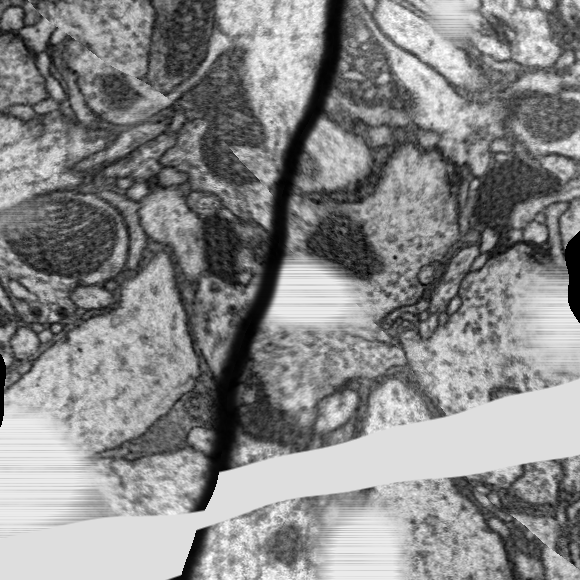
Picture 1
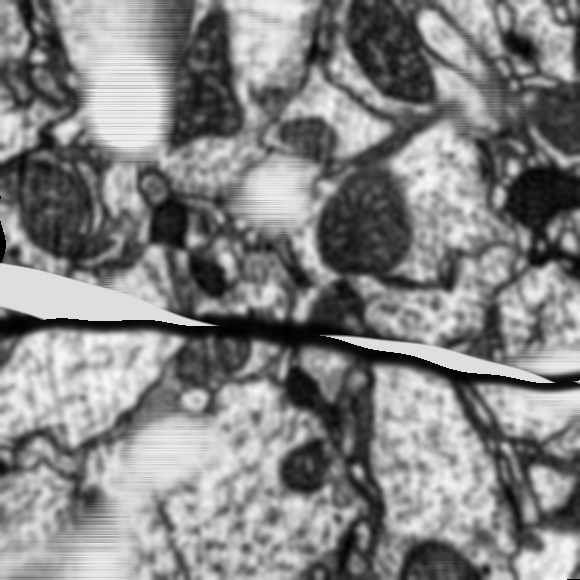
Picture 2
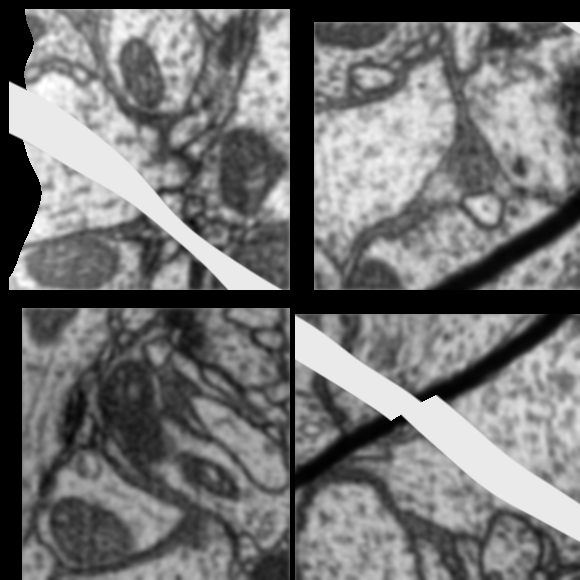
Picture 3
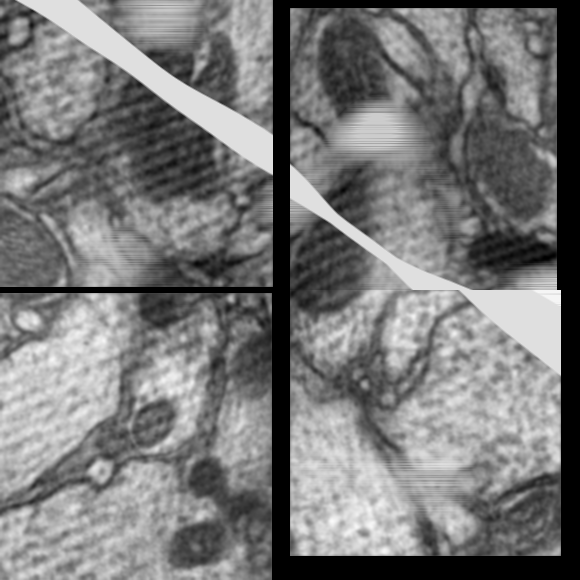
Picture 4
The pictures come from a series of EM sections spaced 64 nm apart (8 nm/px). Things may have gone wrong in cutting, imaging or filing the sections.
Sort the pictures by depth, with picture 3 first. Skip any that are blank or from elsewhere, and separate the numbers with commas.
3, 1, 2, 4

